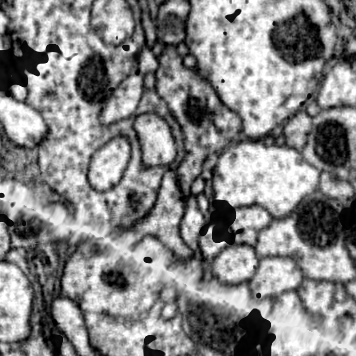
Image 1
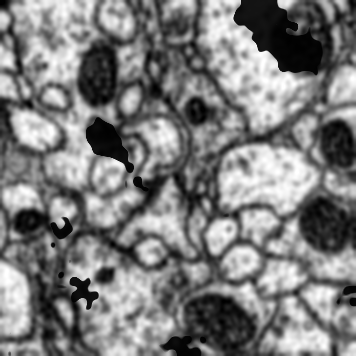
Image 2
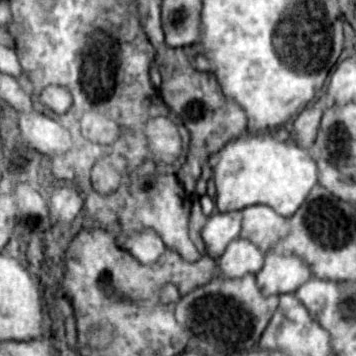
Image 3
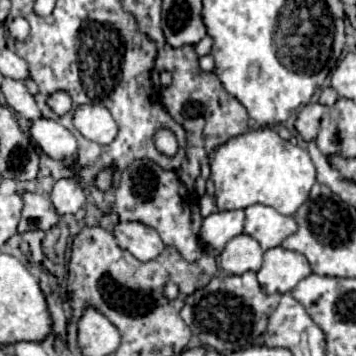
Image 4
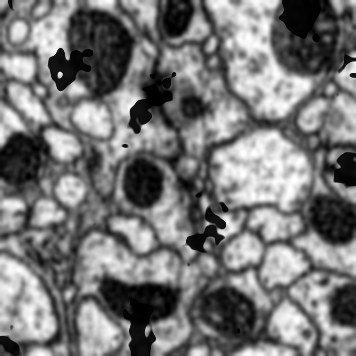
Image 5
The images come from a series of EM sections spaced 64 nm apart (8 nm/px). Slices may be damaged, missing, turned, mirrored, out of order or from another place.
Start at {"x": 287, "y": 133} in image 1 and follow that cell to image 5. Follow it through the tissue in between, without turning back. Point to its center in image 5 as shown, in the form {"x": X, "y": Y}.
{"x": 310, "y": 118}

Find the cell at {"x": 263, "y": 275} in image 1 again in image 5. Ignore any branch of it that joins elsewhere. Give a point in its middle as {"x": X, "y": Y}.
{"x": 284, "y": 263}

